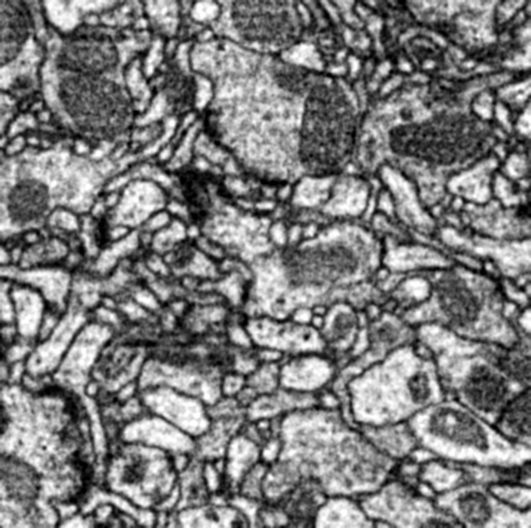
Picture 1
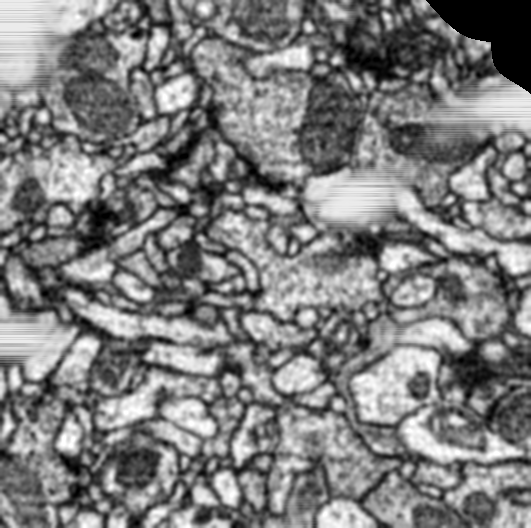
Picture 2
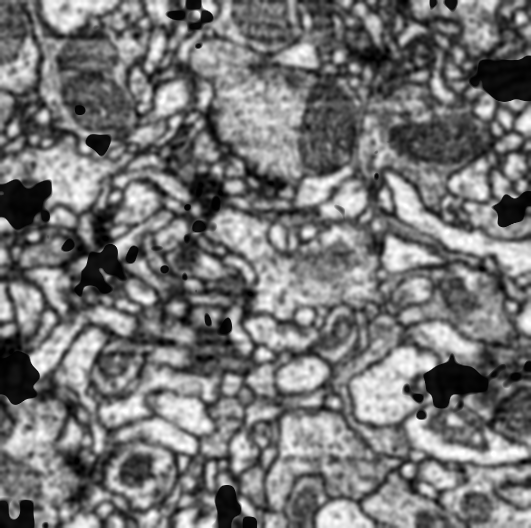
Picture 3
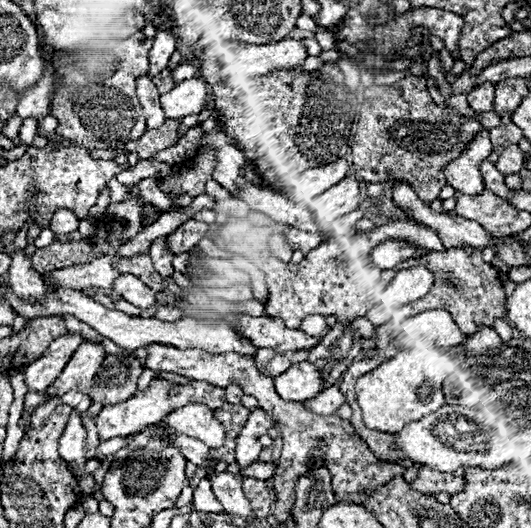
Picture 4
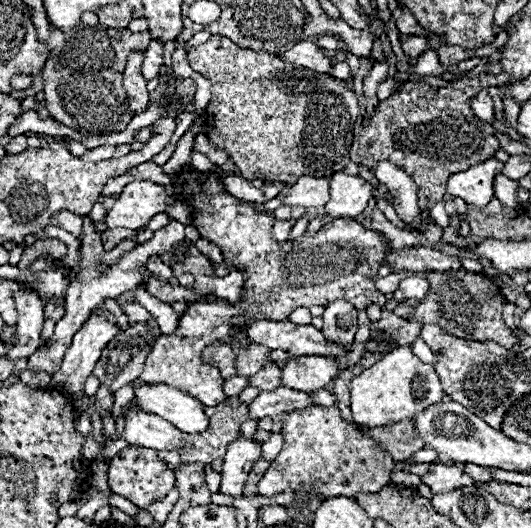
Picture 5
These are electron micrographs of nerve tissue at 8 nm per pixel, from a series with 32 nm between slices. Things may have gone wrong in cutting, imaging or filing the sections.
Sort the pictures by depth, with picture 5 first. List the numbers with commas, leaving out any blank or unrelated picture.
5, 1, 3, 2, 4

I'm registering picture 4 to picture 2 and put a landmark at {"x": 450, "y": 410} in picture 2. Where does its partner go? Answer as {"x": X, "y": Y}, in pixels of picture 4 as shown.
{"x": 455, "y": 416}

